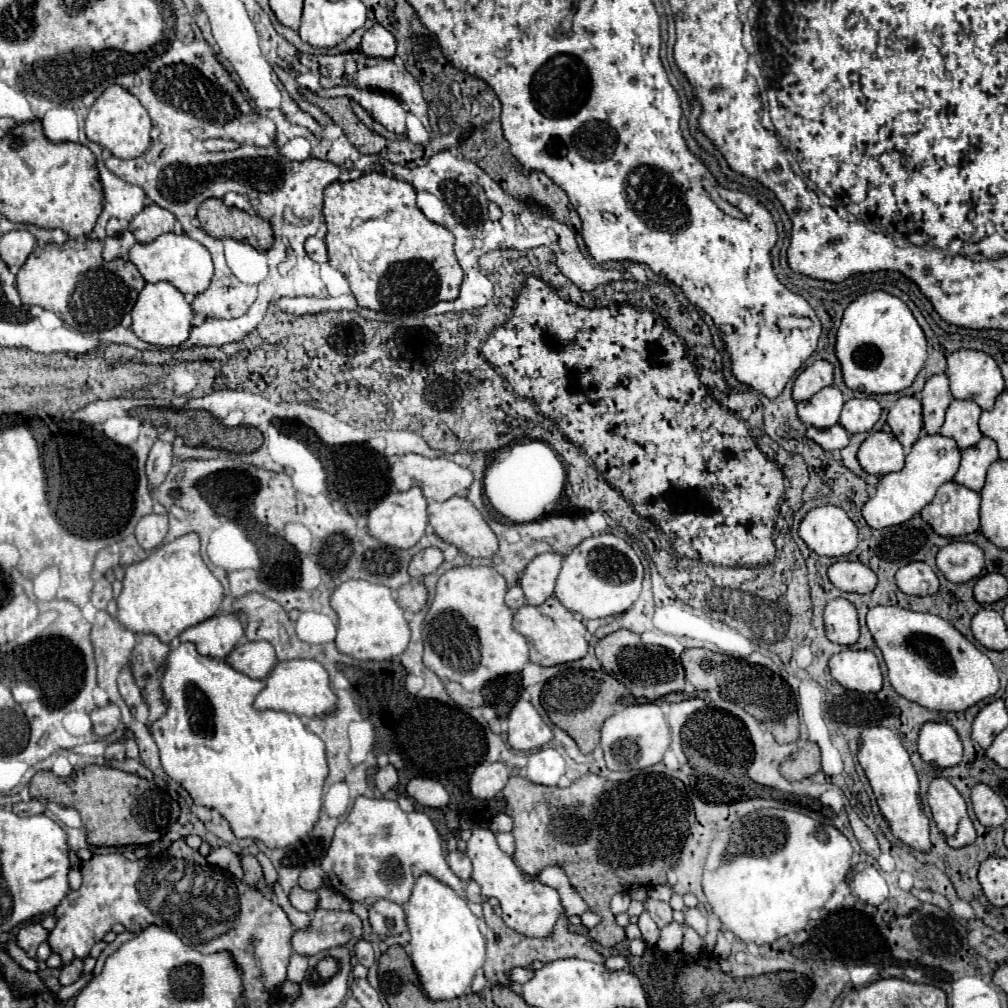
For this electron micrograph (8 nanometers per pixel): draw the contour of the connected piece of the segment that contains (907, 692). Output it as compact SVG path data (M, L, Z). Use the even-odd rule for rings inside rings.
M876 606L870 608L866 624L884 654L894 690L928 710L966 710L976 702L994 696L1000 688L998 672L992 662L940 616L898 606Z

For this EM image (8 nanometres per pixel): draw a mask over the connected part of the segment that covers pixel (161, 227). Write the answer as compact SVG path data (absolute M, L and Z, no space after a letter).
M150 204L150 206L144 206L144 210L130 220L130 232L136 236L138 242L150 242L160 234L172 232L174 224L176 224L176 218L172 216L170 210Z

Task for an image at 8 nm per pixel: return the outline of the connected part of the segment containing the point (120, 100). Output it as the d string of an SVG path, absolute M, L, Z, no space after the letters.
M120 84L108 86L100 94L100 98L92 104L92 108L88 112L88 118L86 118L88 140L100 144L102 148L108 148L114 156L126 158L126 160L142 156L148 150L150 130L152 130L152 122L150 122L148 110L140 104L140 100L136 100L136 96L132 96Z

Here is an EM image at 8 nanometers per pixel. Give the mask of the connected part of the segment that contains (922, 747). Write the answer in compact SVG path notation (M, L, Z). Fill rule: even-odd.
M926 722L920 728L918 752L932 766L956 766L962 760L962 742L954 726L946 722Z

